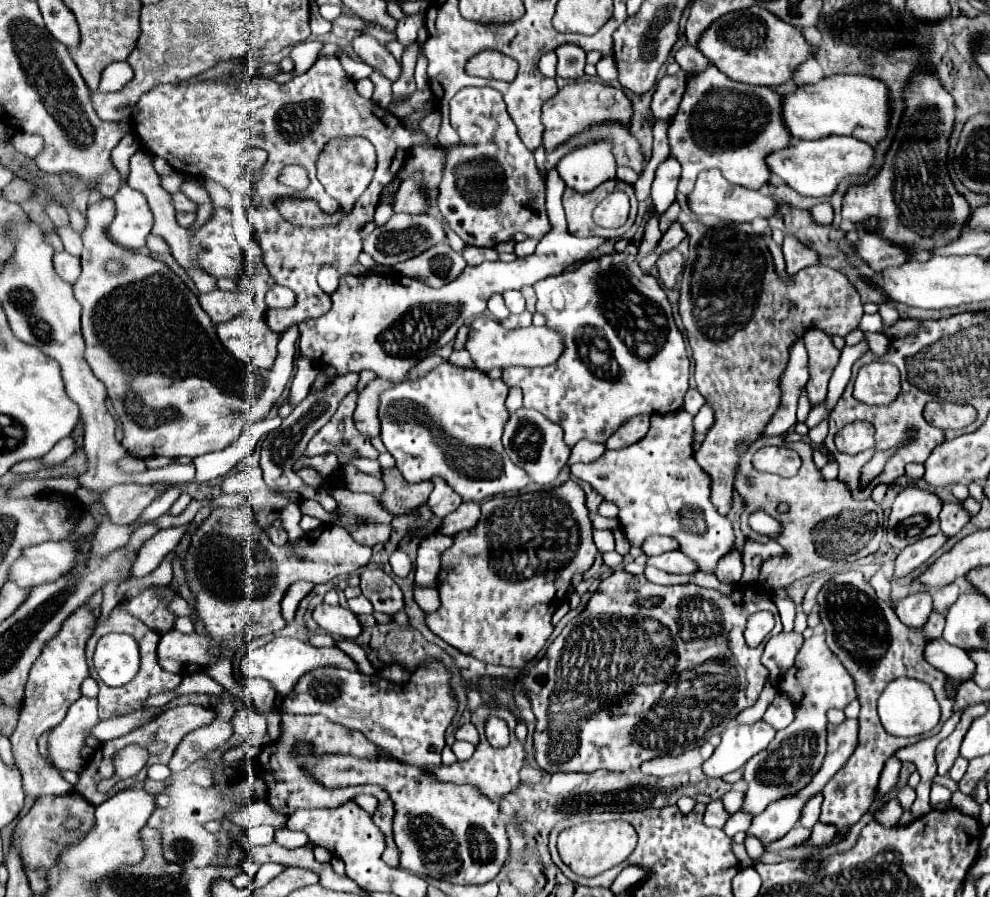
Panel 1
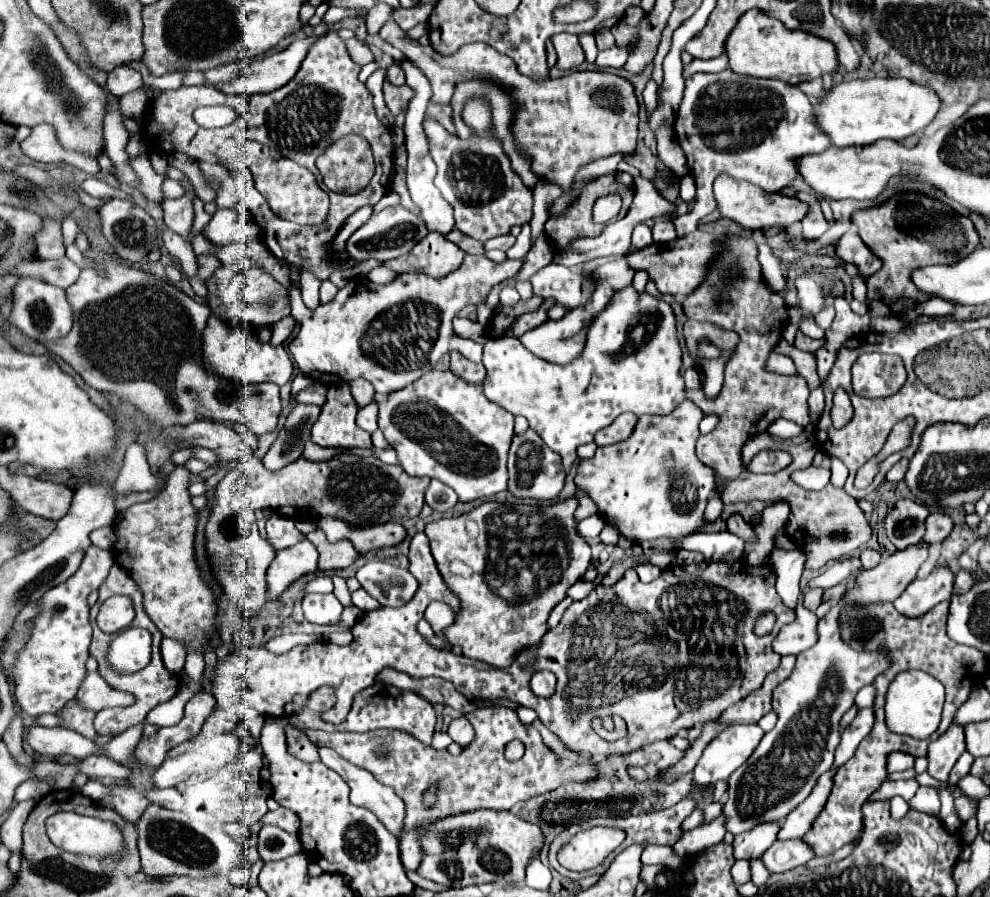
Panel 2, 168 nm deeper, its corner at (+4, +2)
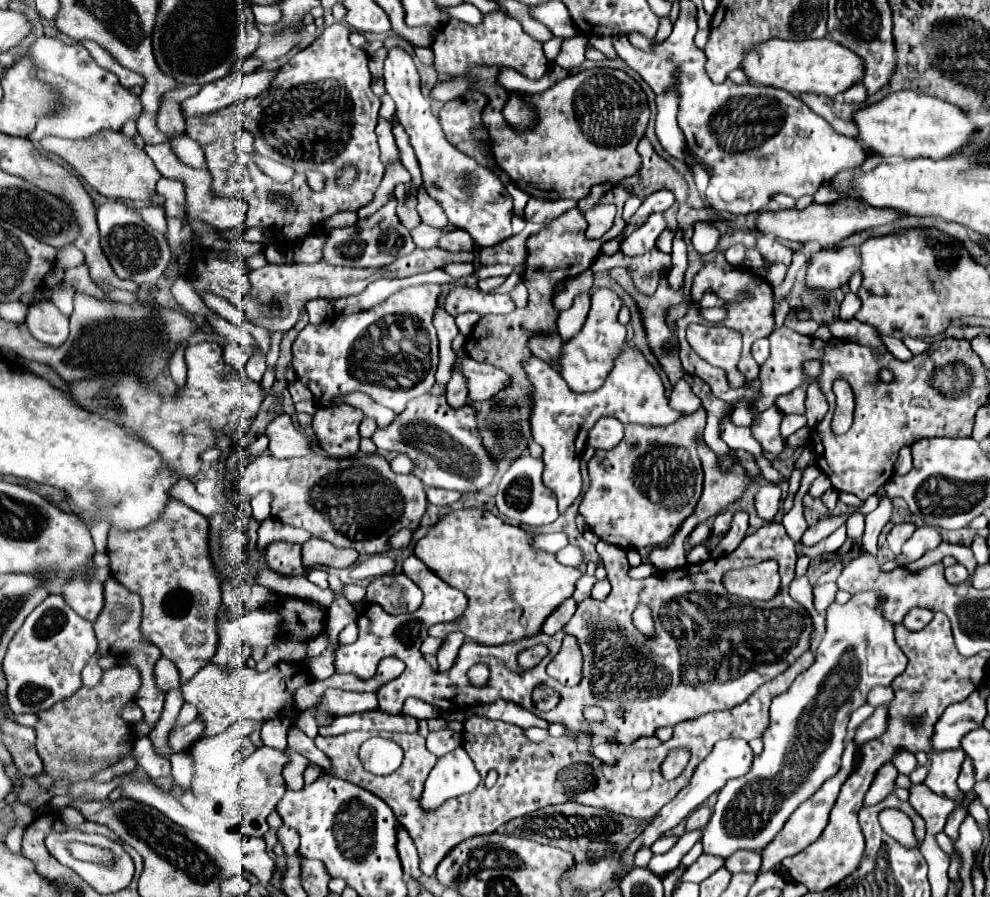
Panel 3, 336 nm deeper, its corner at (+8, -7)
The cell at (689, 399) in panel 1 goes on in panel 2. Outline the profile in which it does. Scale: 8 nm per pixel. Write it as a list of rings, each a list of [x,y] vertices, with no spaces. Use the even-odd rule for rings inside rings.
[[[691,367],[691,369],[685,371],[683,379],[685,379],[685,387],[697,389],[697,387],[701,387],[701,383],[703,383],[703,373],[701,373],[699,367]]]

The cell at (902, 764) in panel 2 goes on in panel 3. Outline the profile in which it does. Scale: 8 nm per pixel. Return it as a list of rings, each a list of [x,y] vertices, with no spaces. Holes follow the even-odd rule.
[[[901,750],[901,752],[897,752],[893,756],[893,766],[897,768],[899,774],[911,774],[917,768],[917,760],[915,760],[915,756],[911,752]]]

